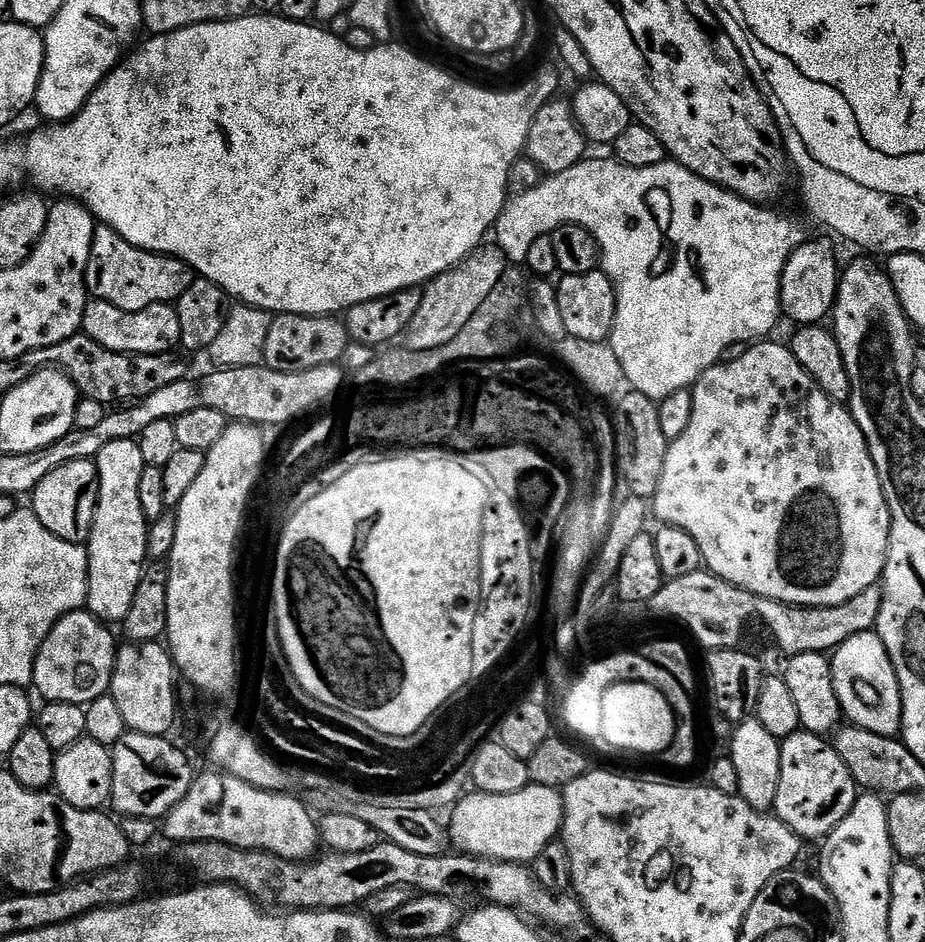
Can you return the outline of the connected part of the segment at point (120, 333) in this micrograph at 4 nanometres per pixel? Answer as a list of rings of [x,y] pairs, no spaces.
[[[89,299],[84,307],[83,335],[106,350],[130,354],[162,354],[180,348],[182,326],[178,326],[178,314],[172,304],[146,306],[146,310],[122,310],[105,300]]]

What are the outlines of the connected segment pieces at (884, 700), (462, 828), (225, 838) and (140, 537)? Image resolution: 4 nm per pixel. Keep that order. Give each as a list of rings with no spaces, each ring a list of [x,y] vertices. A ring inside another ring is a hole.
[[[875,631],[850,638],[831,653],[834,690],[838,694],[841,713],[849,725],[870,730],[879,736],[899,737],[904,723],[904,707],[898,674],[886,646]]]
[[[534,783],[518,790],[518,794],[486,794],[472,790],[461,796],[450,815],[450,844],[457,853],[524,864],[536,859],[561,835],[564,798],[557,789]]]
[[[204,772],[201,776],[199,773],[193,779],[186,798],[182,798],[182,802],[178,802],[178,806],[171,808],[168,815],[163,817],[162,832],[165,837],[168,835],[170,839],[177,840],[177,845],[180,846],[194,840],[213,840],[235,848],[246,848],[249,852],[269,852],[287,860],[301,862],[311,861],[317,855],[316,848],[320,844],[318,820],[315,815],[312,817],[308,813],[308,808],[302,801],[295,800],[300,798],[283,792],[258,790],[238,778],[216,772]]]
[[[119,440],[102,446],[95,456],[100,489],[96,499],[96,517],[88,535],[88,603],[87,611],[97,620],[119,625],[130,614],[134,590],[146,567],[148,529],[150,522],[144,516],[142,502],[138,502],[138,482],[146,466],[142,450],[136,440]]]

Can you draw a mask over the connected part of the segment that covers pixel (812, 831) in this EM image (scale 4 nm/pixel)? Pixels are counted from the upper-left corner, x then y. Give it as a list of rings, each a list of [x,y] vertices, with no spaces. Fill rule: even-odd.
[[[801,730],[782,741],[778,798],[774,812],[791,832],[805,841],[823,841],[848,817],[856,804],[857,795],[855,778],[825,737]]]

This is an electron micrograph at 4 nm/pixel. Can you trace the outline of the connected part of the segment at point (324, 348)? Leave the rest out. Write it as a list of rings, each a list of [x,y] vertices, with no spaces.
[[[289,312],[277,315],[270,326],[270,335],[266,337],[264,364],[279,372],[301,372],[327,364],[340,364],[350,337],[347,327],[336,320],[339,319],[335,315],[303,316]]]

